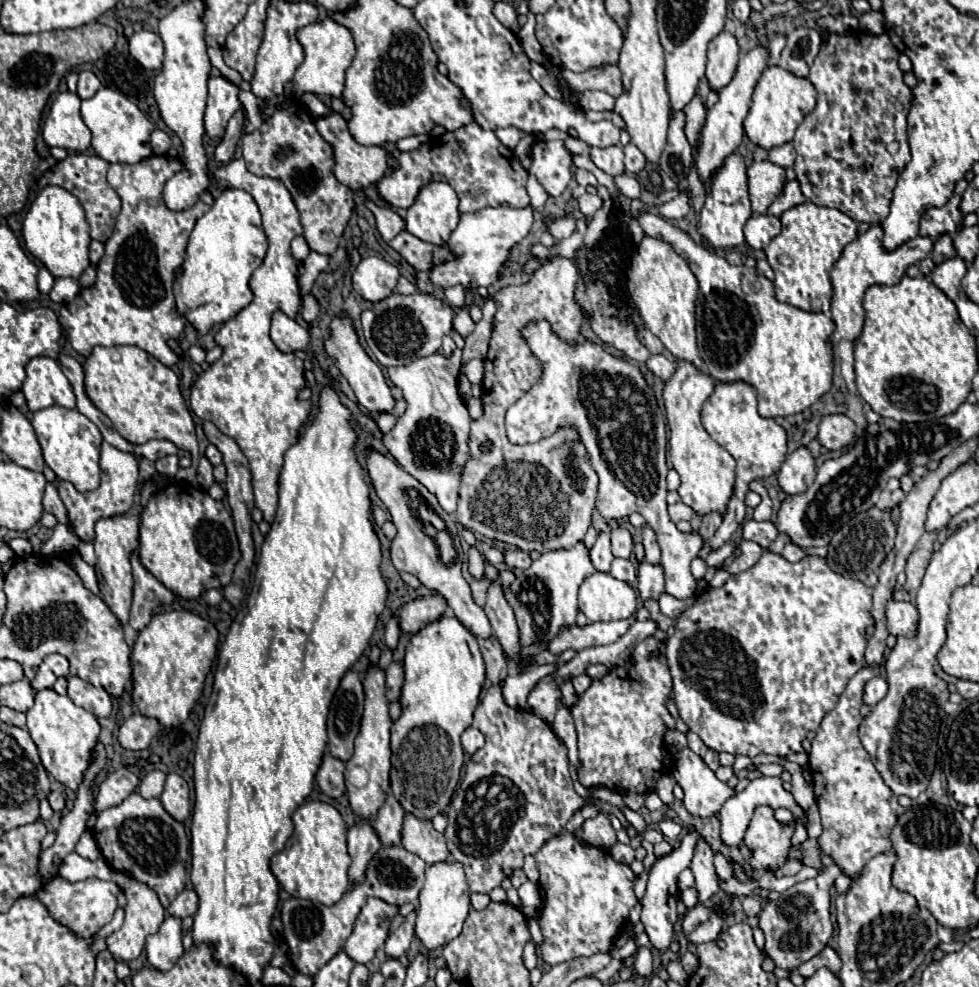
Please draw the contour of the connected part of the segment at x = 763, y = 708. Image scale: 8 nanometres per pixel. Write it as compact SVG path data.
M769 550L763 552L761 560L753 568L731 576L721 588L711 588L711 586L705 588L701 594L697 594L695 604L683 610L683 614L675 622L675 634L667 638L667 662L673 676L673 700L681 720L689 726L691 732L695 732L703 740L707 748L715 752L729 752L733 756L743 754L749 758L755 758L761 752L773 756L803 752L801 742L805 740L807 732L819 728L823 716L835 708L849 678L865 666L865 646L867 646L865 630L867 626L873 624L871 592L873 590L867 588L863 582L833 572L827 560L821 556L807 556L799 562L789 562L781 554L773 554Z

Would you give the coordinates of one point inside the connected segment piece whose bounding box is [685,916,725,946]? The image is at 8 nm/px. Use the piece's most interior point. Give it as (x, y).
(709, 930)

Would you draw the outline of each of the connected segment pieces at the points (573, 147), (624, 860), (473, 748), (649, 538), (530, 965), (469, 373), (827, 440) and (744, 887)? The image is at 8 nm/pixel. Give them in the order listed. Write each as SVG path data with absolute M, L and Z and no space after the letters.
M567 138L565 140L565 146L567 146L567 150L571 154L585 154L585 152L591 150L591 146L587 142L583 142L581 138Z
M617 842L609 852L611 852L611 856L613 856L617 862L621 862L621 864L631 864L631 862L635 860L633 848L631 848L631 846L625 846L625 844L621 844L621 842Z
M471 726L471 728L467 728L467 730L463 732L461 744L463 744L463 750L465 750L467 754L473 754L473 752L477 752L477 750L485 744L485 736L483 736L475 726Z
M649 526L643 528L643 546L645 546L645 558L643 558L643 562L647 562L647 564L659 564L661 550L659 550L659 544L655 540L655 532Z
M529 940L523 950L523 960L525 967L529 971L534 969L537 966L537 959L537 945L532 940Z
M469 360L461 364L461 372L471 384L483 384L483 360Z
M831 414L825 416L819 424L819 442L829 452L843 450L853 444L855 438L855 422L843 414Z
M734 877L729 880L721 880L720 878L718 880L721 890L736 896L750 896L756 889L755 881L741 883Z

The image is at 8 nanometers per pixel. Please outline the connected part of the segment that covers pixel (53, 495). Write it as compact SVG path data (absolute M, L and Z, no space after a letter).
M49 482L47 488L45 488L45 500L43 500L43 504L45 504L45 510L51 512L51 514L55 514L59 522L63 522L63 524L69 522L67 508L65 508L65 504L63 504L59 492L57 492L57 486L53 482Z

